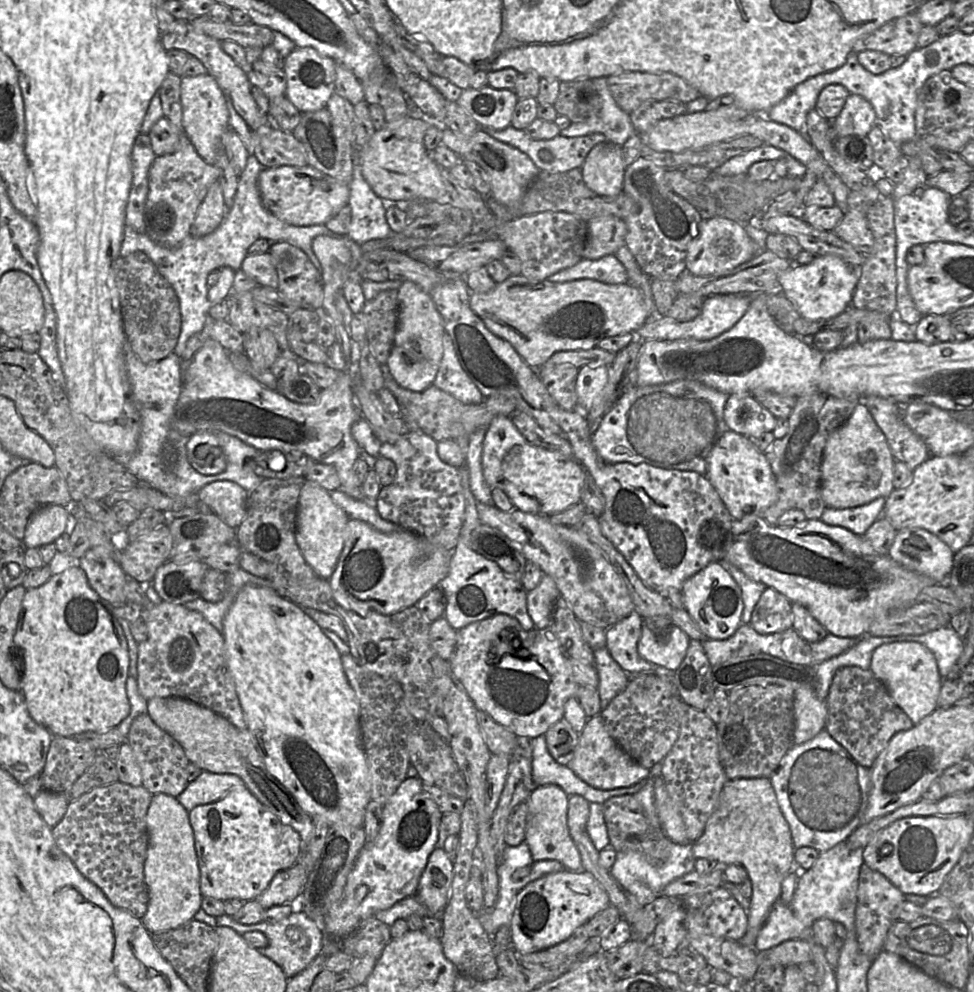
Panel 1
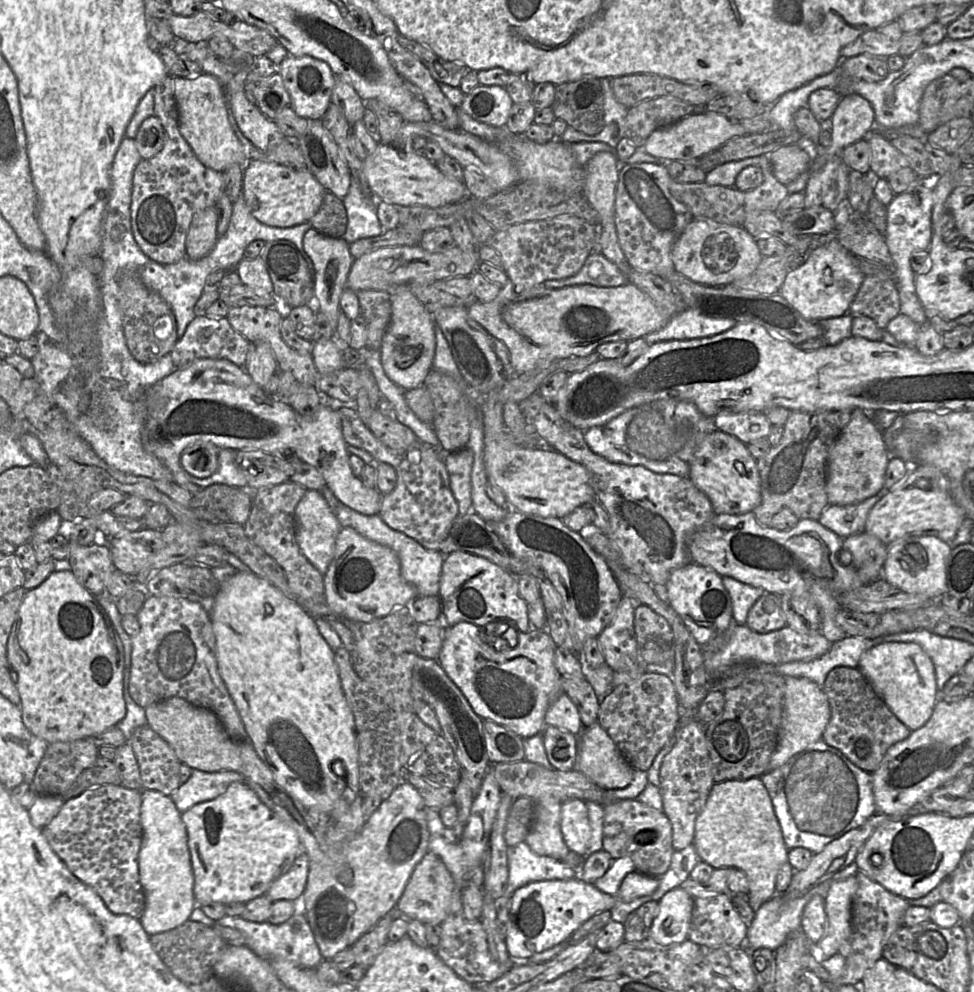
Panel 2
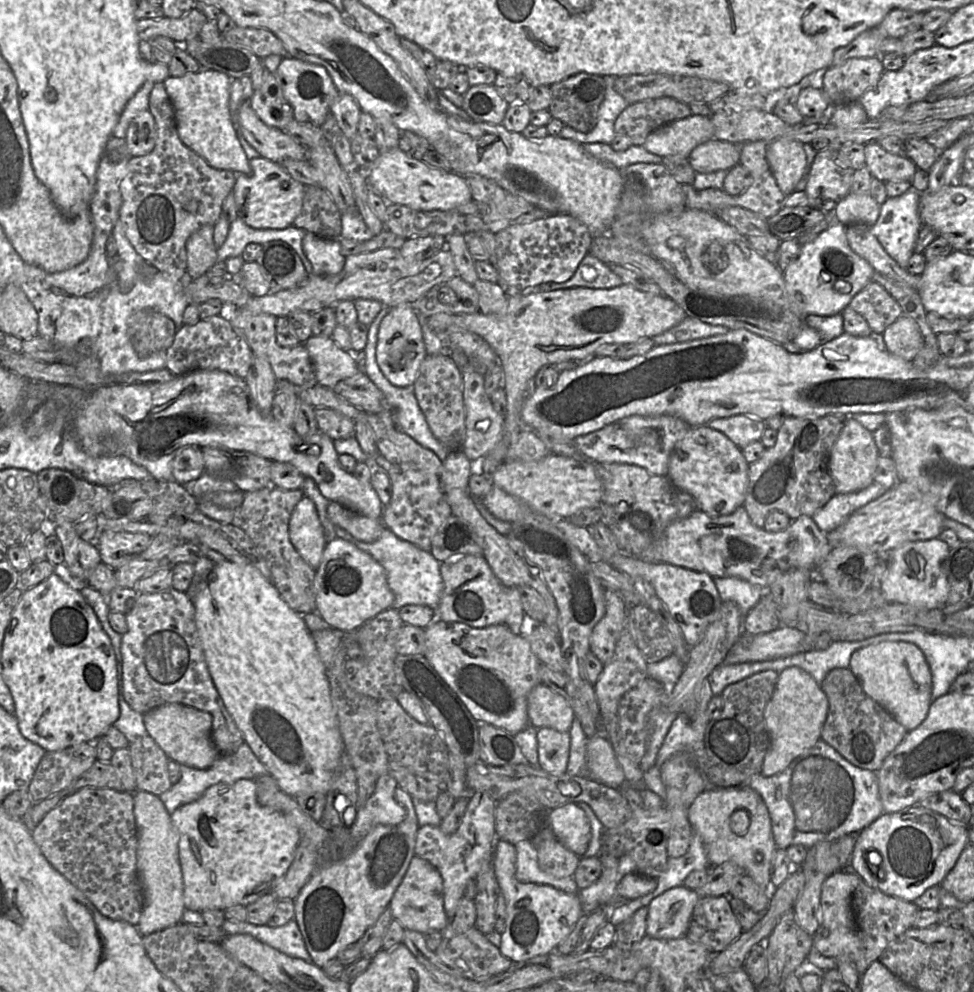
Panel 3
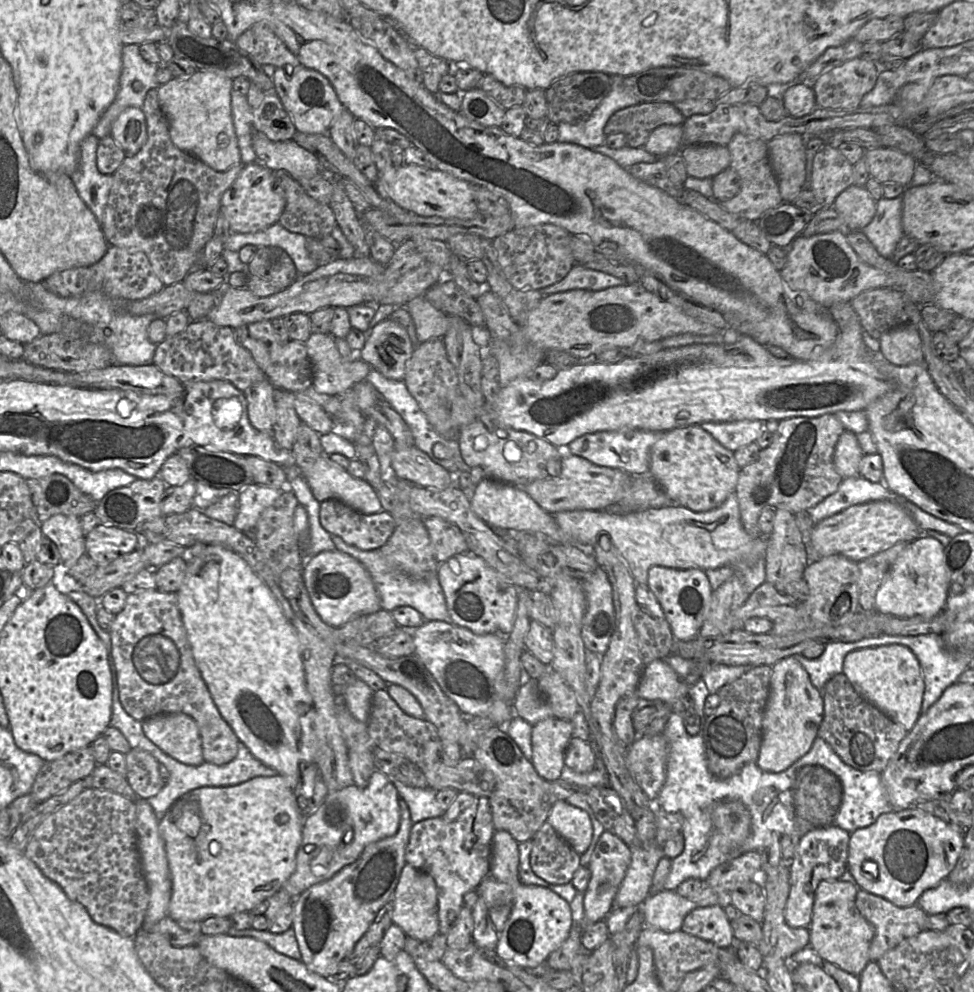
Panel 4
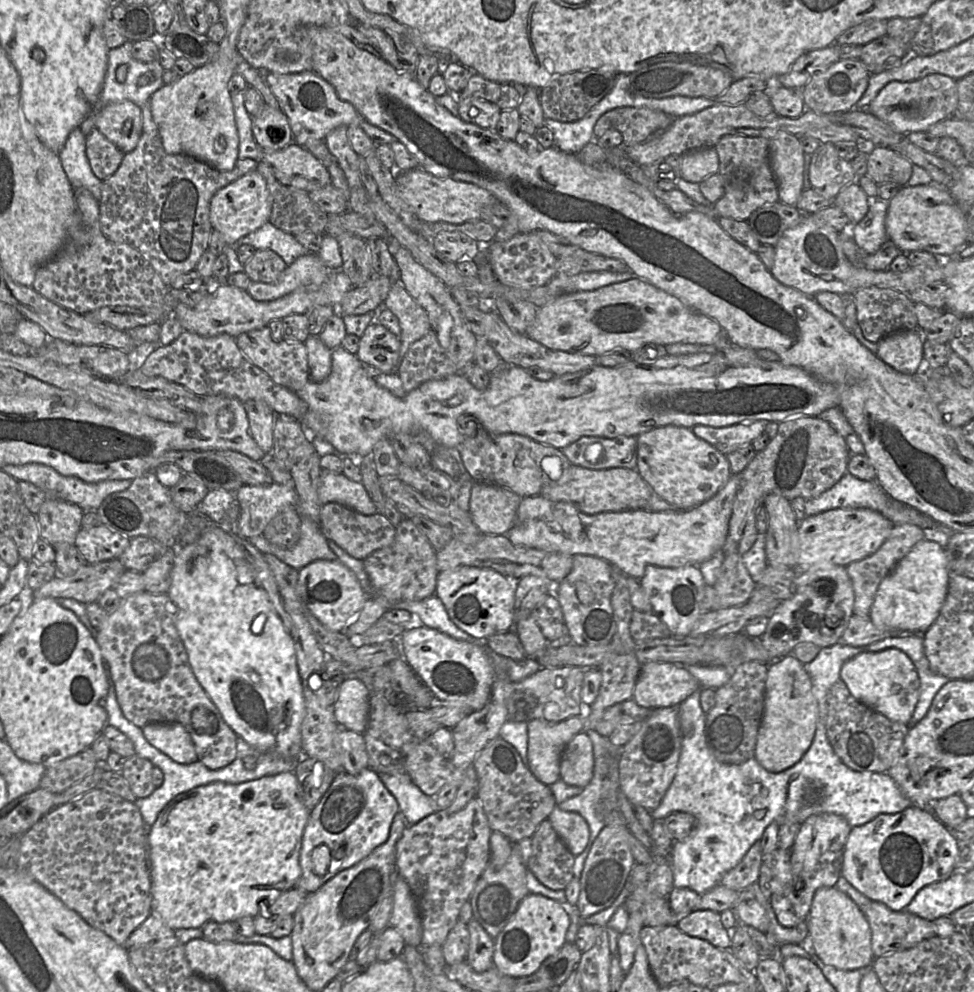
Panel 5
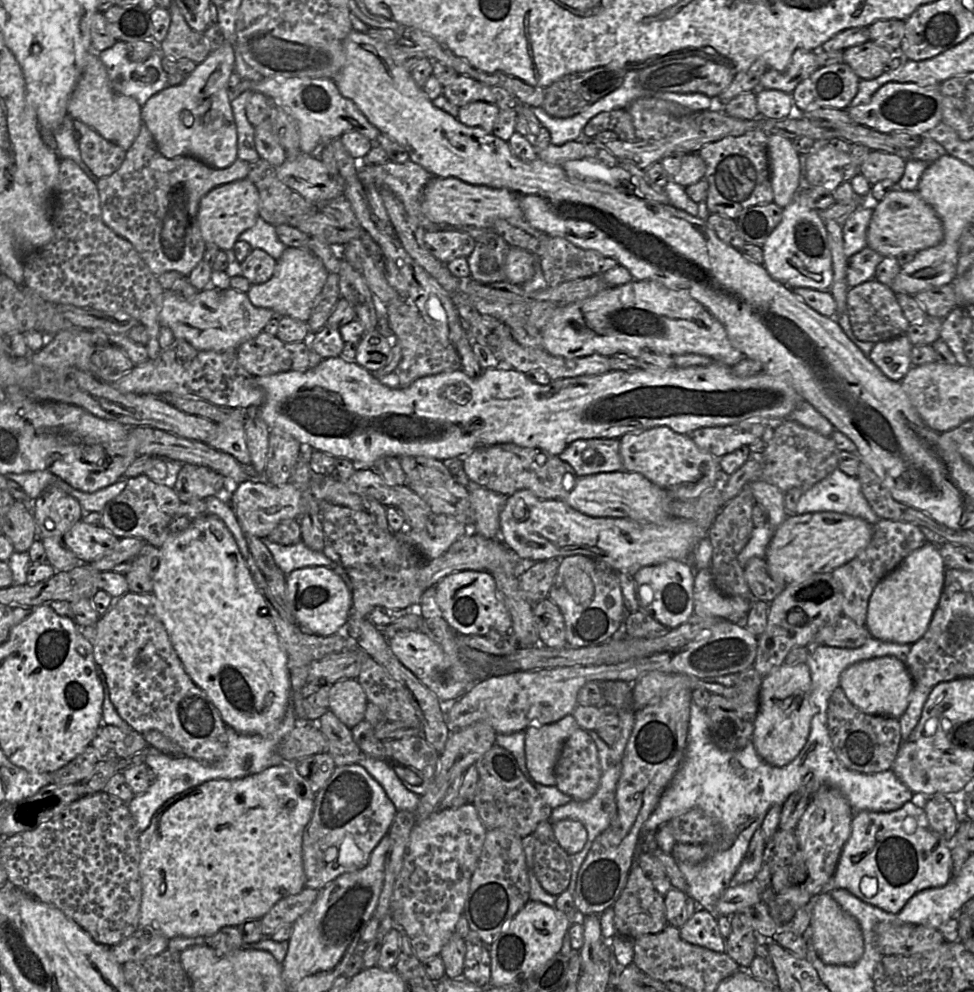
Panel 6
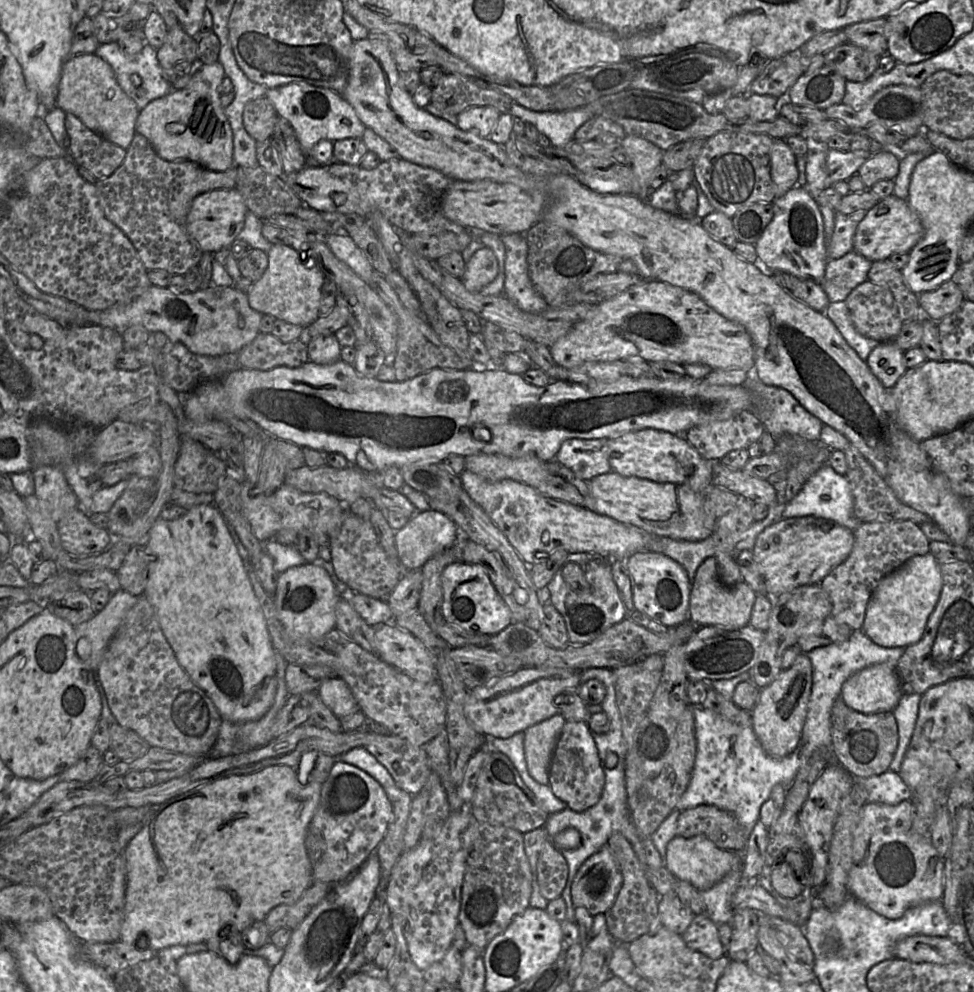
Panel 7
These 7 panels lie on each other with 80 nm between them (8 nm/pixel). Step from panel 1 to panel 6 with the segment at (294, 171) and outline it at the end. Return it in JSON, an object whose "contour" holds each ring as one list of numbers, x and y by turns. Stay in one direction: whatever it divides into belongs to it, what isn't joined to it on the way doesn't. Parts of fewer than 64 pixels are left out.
{"contour":[[247,178,218,186,207,193,199,203,197,222,206,244,215,244,220,251,233,249,239,236,254,226,259,218,259,193]]}

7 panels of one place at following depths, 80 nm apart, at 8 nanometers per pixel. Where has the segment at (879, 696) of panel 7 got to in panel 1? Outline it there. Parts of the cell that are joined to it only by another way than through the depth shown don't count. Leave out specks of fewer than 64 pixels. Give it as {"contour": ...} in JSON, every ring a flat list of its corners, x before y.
{"contour":[[915,641,886,643,875,649,869,668,885,685,892,700,914,724,937,708,937,699,942,686,934,654,923,644]]}

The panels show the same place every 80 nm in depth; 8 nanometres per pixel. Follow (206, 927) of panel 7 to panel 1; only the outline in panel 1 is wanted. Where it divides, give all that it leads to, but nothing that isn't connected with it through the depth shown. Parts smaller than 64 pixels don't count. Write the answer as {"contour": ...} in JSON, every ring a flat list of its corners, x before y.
{"contour":[[247,786,233,788,215,802,195,806,189,811,189,821,194,835,202,896,222,901,256,899,278,872,299,861,299,833,265,807]]}

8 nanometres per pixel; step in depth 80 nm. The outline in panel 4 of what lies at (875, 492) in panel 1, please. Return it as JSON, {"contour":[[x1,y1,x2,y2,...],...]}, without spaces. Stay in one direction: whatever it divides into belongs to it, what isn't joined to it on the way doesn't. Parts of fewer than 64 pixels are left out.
{"contour":[[844,430,836,444,833,456,838,473,843,478,859,476,859,463,864,455,858,443,857,435]]}

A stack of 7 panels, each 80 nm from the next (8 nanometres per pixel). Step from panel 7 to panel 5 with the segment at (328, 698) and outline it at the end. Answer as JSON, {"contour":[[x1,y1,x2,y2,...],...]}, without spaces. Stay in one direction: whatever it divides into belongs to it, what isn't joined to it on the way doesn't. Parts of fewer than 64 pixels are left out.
{"contour":[[347,677,339,687,333,705,340,727,364,733,368,725,370,690,356,677]]}

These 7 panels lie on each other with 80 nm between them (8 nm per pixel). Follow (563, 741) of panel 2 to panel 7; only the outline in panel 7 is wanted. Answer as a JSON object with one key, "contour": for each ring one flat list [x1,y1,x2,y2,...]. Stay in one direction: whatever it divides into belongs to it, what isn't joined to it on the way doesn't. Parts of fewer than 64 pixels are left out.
{"contour":[[560,714,541,721,524,731,524,754,527,769,538,783,548,785,549,766,566,719]]}

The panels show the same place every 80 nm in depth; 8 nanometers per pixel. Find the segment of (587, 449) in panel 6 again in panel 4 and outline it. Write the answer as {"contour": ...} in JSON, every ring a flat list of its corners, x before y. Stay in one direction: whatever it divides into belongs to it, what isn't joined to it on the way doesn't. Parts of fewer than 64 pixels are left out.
{"contour":[[642,429,590,433,571,442,567,452,597,466,619,469,631,476,649,475,650,450,659,436,660,432]]}

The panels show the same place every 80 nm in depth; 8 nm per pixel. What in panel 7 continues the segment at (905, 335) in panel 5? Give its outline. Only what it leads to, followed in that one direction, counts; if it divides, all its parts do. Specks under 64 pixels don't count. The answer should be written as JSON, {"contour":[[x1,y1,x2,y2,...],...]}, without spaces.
{"contour":[[893,339,881,342,869,354,867,364,885,388,893,388,908,370,904,353]]}

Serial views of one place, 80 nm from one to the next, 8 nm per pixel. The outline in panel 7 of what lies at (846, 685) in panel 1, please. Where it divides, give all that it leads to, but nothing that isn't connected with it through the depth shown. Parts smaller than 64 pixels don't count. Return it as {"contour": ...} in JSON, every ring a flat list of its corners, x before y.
{"contour":[[839,696,831,710,831,738,836,762,855,778,866,778,888,771,898,746,898,726,893,712,860,713,848,707]]}

